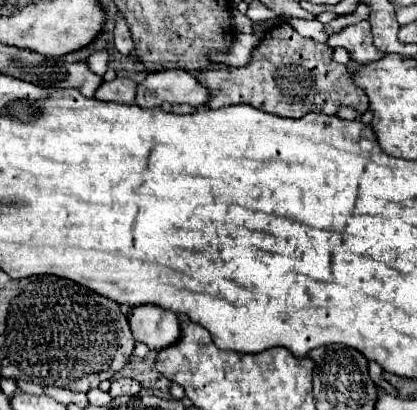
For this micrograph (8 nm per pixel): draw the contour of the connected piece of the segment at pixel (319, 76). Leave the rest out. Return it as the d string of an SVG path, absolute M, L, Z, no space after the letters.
M279 23L265 31L245 67L203 69L197 71L195 77L209 91L207 107L211 109L247 103L279 117L303 117L307 113L335 115L341 107L353 107L363 115L369 109L367 95L353 85L347 67L333 63L333 49L325 47L325 43L297 35L297 31L287 23Z

